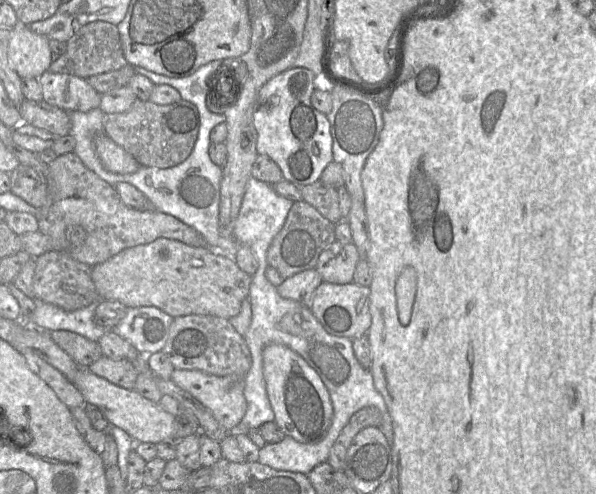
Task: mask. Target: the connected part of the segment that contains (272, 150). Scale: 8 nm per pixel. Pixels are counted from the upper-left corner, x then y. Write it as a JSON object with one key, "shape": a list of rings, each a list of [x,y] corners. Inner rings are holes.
{"shape":[[[291,67],[261,87],[252,114],[257,131],[257,153],[274,161],[282,172],[283,180],[298,187],[320,180],[323,170],[333,161],[329,119],[311,103],[312,93],[319,84],[319,76],[309,69]]]}

